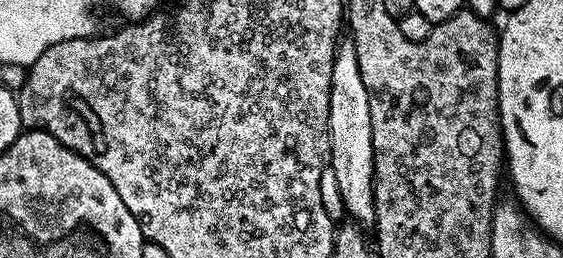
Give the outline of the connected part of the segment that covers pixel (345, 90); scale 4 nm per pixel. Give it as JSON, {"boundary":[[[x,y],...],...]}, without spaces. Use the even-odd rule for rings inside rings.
{"boundary":[[[352,38],[338,42],[331,65],[331,105],[329,106],[329,162],[335,171],[345,206],[345,215],[358,224],[376,224],[375,197],[373,196],[373,134],[371,133],[371,101],[367,85],[359,73]]]}

